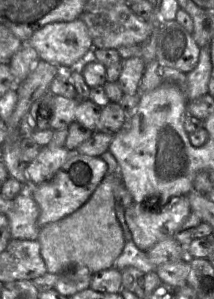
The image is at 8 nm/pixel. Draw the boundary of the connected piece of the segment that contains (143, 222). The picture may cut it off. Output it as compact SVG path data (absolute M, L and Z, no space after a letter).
M187 196L172 197L162 208L149 211L145 203L133 203L125 210L125 221L136 247L148 252L158 242L173 239L192 209Z

